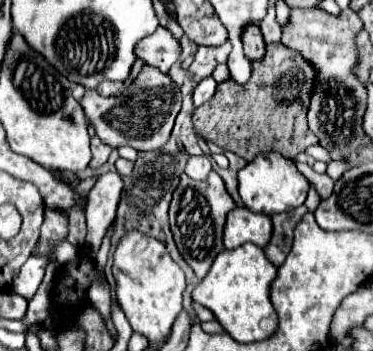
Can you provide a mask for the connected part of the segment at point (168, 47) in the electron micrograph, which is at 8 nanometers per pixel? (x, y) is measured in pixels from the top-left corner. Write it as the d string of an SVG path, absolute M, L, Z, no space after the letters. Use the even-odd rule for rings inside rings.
M159 26L153 34L139 40L135 46L135 56L167 74L181 56L181 44L165 28Z

